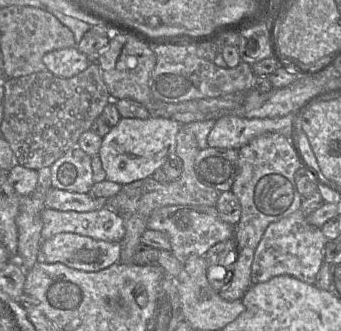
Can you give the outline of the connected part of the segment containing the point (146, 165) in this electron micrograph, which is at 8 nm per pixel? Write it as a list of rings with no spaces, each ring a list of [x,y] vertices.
[[[121,117],[117,125],[102,138],[98,156],[106,180],[121,185],[150,177],[175,153],[176,136],[182,125],[174,119],[150,117],[148,119]]]

